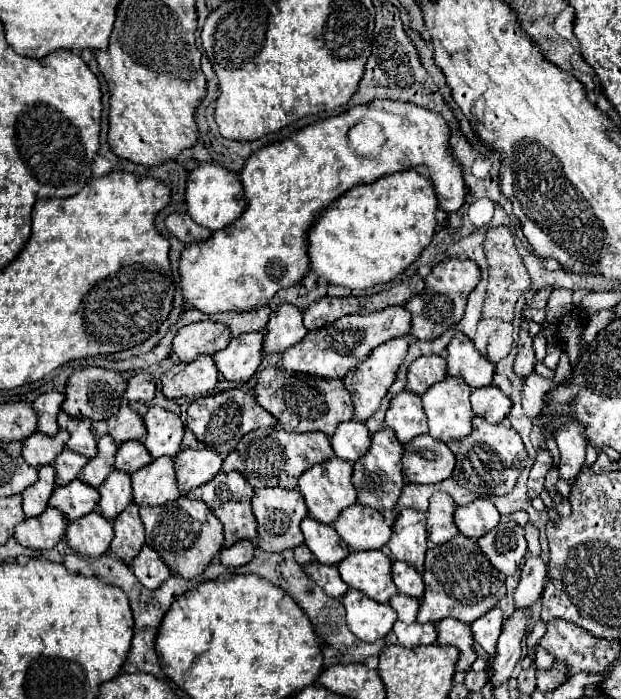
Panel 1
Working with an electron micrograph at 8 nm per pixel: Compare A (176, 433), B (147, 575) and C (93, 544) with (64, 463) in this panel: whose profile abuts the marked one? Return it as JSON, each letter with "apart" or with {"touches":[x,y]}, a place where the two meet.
{"A":"apart","B":"apart","C":"apart"}

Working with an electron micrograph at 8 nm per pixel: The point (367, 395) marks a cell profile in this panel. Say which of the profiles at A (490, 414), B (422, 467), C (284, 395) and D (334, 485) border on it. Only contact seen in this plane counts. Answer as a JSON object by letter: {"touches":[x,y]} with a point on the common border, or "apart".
{"A":"apart","B":"apart","C":{"touches":[350,397]},"D":"apart"}

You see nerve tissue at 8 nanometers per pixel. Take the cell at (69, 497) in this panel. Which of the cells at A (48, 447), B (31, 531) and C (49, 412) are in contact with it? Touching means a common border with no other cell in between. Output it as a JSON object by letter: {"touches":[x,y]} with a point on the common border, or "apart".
{"A":"apart","B":{"touches":[60,512]},"C":"apart"}

